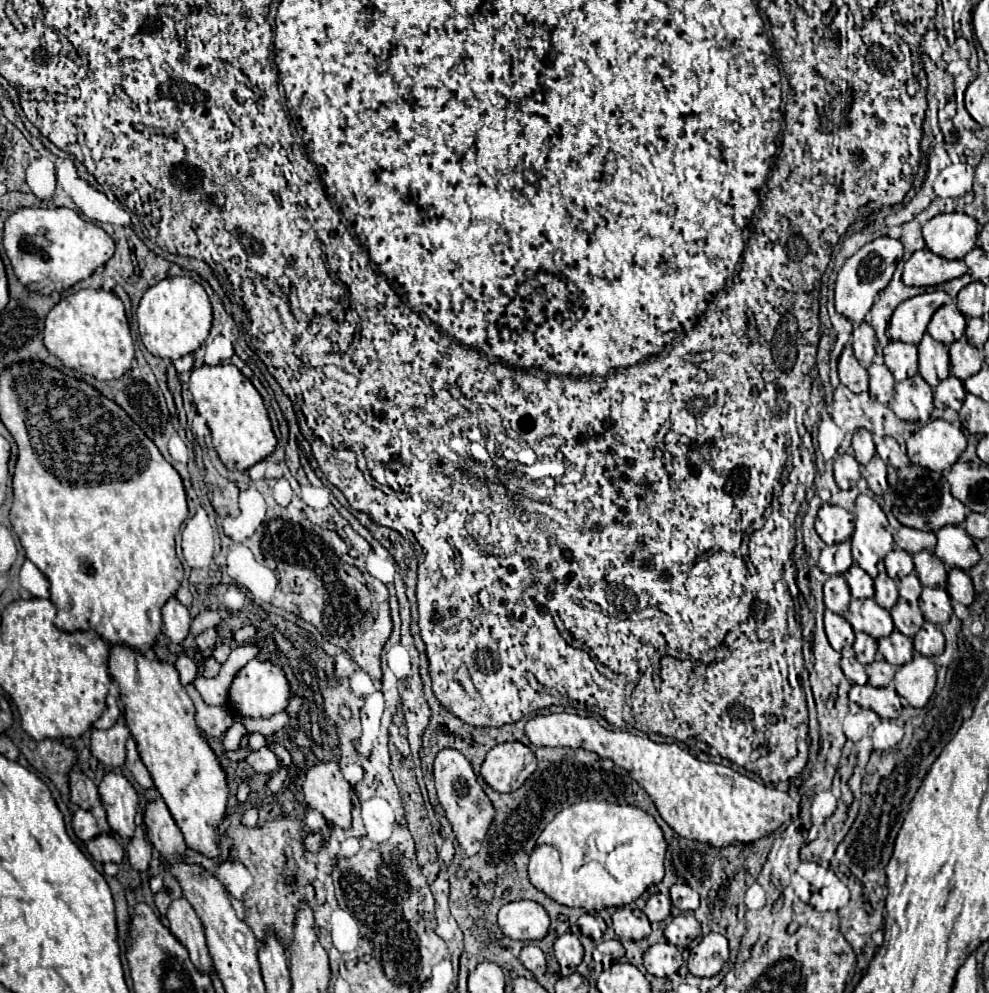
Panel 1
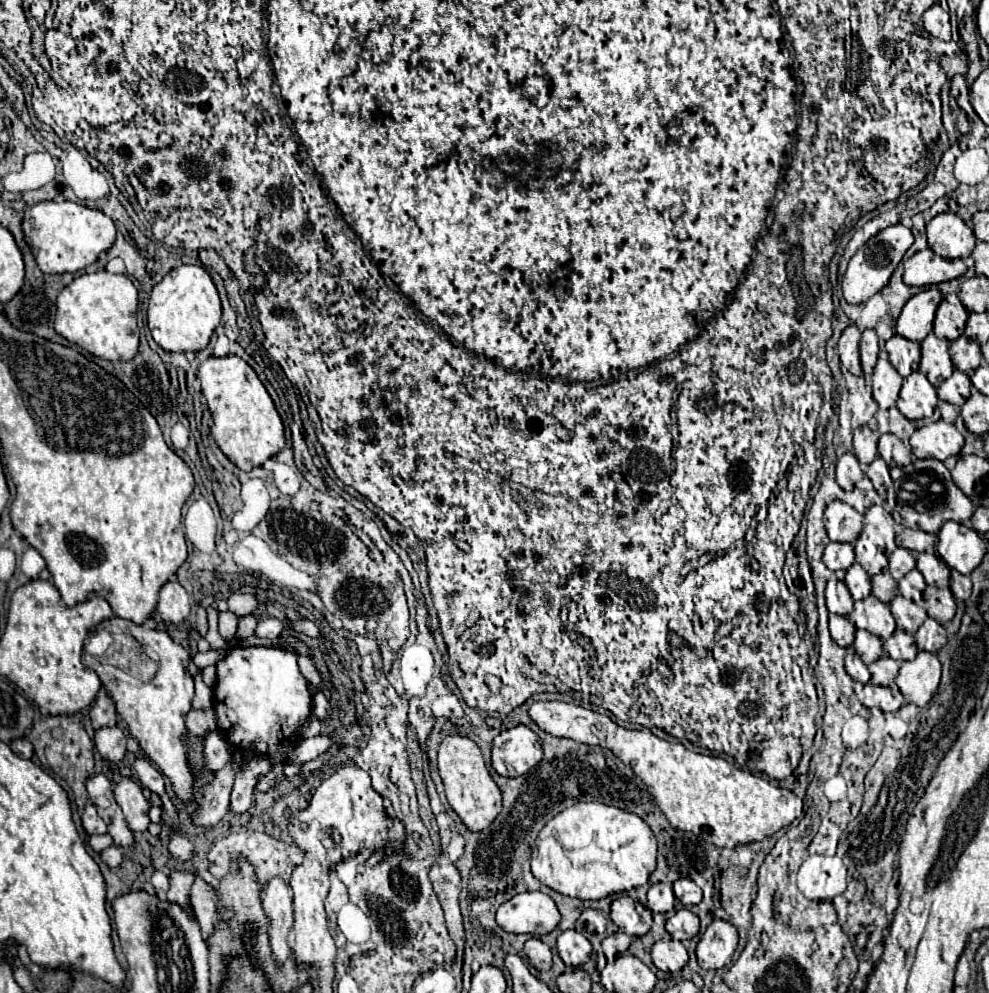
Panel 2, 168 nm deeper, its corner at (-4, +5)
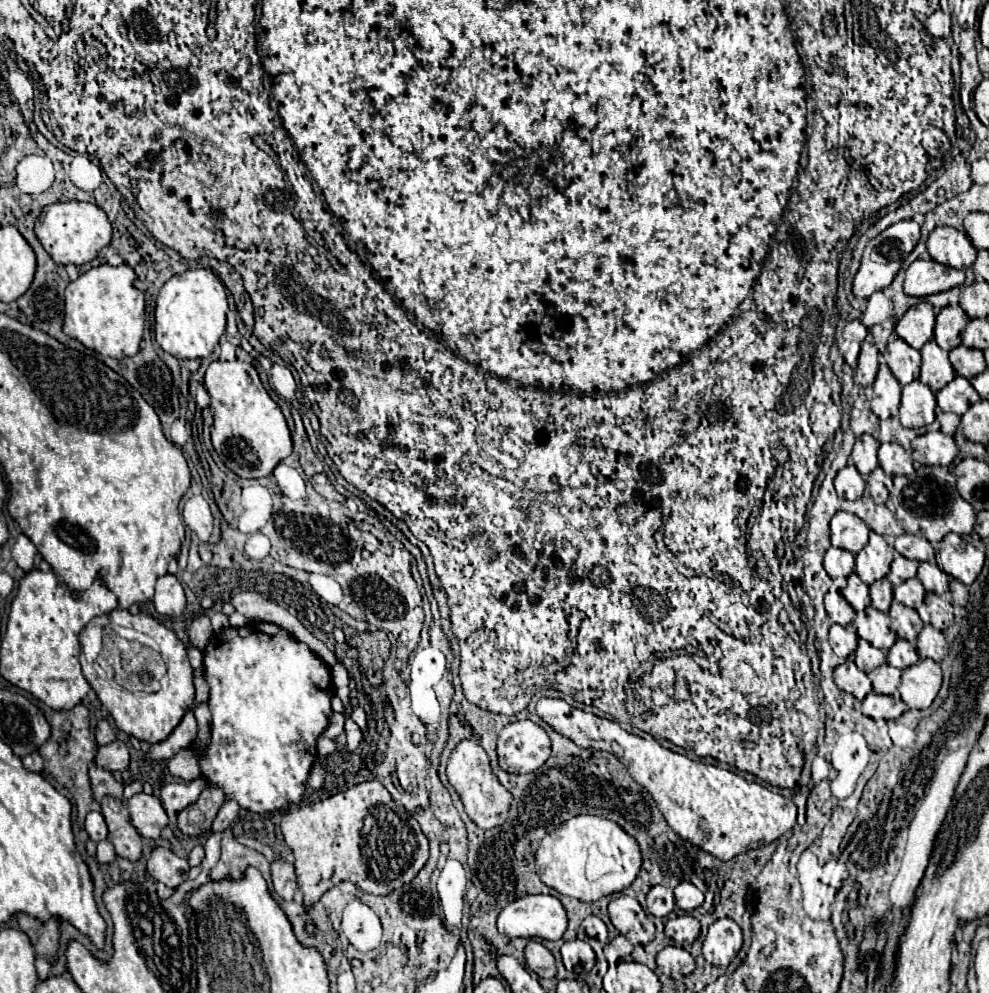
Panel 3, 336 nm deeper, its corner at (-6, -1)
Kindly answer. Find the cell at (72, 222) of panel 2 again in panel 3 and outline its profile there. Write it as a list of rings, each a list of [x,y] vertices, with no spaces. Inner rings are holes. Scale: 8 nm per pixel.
[[[56,202],[42,210],[42,216],[34,224],[34,234],[38,236],[44,250],[56,264],[82,266],[94,260],[104,246],[110,244],[112,226],[104,210],[90,202]]]

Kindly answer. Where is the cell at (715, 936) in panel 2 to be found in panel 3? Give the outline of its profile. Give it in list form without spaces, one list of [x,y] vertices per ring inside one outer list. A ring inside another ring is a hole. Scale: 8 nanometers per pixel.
[[[720,918],[710,926],[704,938],[702,954],[708,964],[726,968],[736,958],[740,948],[742,948],[742,930],[734,920]]]

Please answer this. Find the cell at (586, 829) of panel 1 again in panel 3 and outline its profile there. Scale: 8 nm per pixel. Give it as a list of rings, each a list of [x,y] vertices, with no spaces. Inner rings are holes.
[[[580,814],[574,816],[566,822],[562,822],[556,830],[548,832],[538,850],[536,850],[536,872],[540,876],[540,880],[554,888],[556,892],[560,892],[562,896],[570,896],[582,902],[596,902],[602,896],[610,896],[616,894],[624,888],[628,888],[636,876],[640,874],[642,868],[642,852],[638,848],[638,842],[618,824],[614,824],[612,820],[606,820],[602,816],[590,816],[590,814]]]

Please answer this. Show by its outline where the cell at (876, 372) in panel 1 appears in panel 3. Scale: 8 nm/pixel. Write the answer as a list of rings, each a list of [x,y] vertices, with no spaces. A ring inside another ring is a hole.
[[[880,364],[878,376],[876,376],[876,382],[872,384],[872,388],[874,388],[874,396],[870,400],[872,412],[878,418],[898,416],[902,386],[898,384],[898,380],[894,380],[894,374],[890,372],[890,368],[886,364]]]

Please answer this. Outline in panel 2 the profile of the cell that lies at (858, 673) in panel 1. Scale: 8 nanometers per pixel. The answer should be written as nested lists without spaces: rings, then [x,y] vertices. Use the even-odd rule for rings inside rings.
[[[850,652],[850,654],[846,656],[844,668],[846,668],[846,672],[850,674],[852,680],[856,680],[856,682],[860,682],[860,684],[868,684],[868,682],[870,682],[870,672],[868,672],[866,664],[860,660],[860,656],[858,656],[856,652]]]

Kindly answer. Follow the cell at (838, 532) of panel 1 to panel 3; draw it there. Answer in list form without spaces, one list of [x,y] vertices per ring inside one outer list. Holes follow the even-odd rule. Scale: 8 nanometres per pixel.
[[[836,512],[830,520],[830,540],[834,548],[844,548],[848,552],[860,552],[868,542],[870,528],[854,516],[852,512]]]

